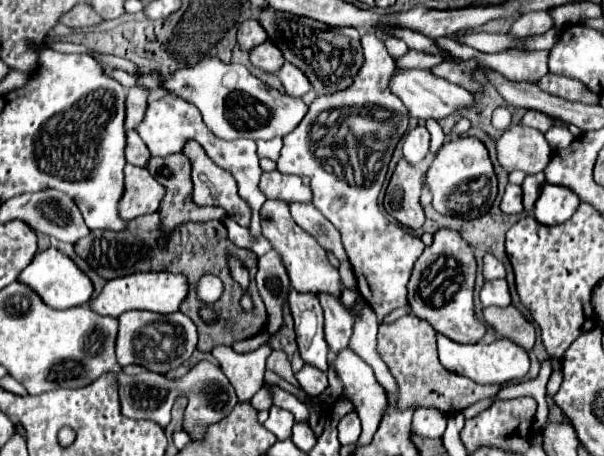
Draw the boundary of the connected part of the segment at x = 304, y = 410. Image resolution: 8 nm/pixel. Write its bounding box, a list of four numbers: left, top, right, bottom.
[266,385,310,423]

